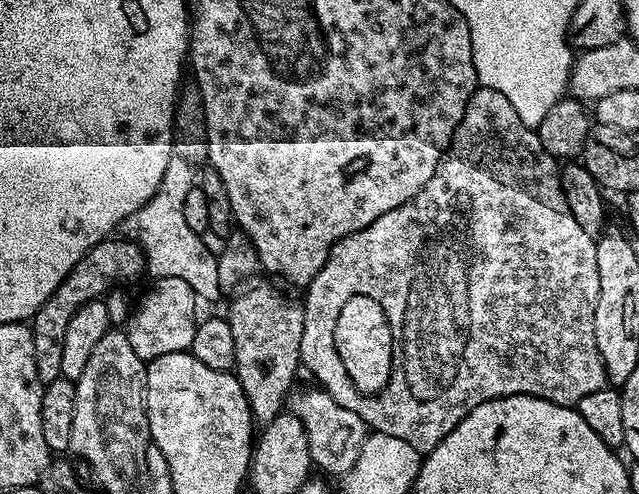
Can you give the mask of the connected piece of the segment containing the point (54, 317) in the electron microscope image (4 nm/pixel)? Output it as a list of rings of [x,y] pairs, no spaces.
[[[106,238],[100,240],[71,271],[65,275],[65,280],[37,308],[37,313],[31,318],[33,341],[35,342],[35,370],[42,385],[50,384],[62,379],[61,367],[63,366],[63,334],[67,330],[67,322],[83,306],[92,300],[100,300],[112,291],[119,280],[133,280],[137,275],[146,271],[145,252],[136,239],[113,240]]]

